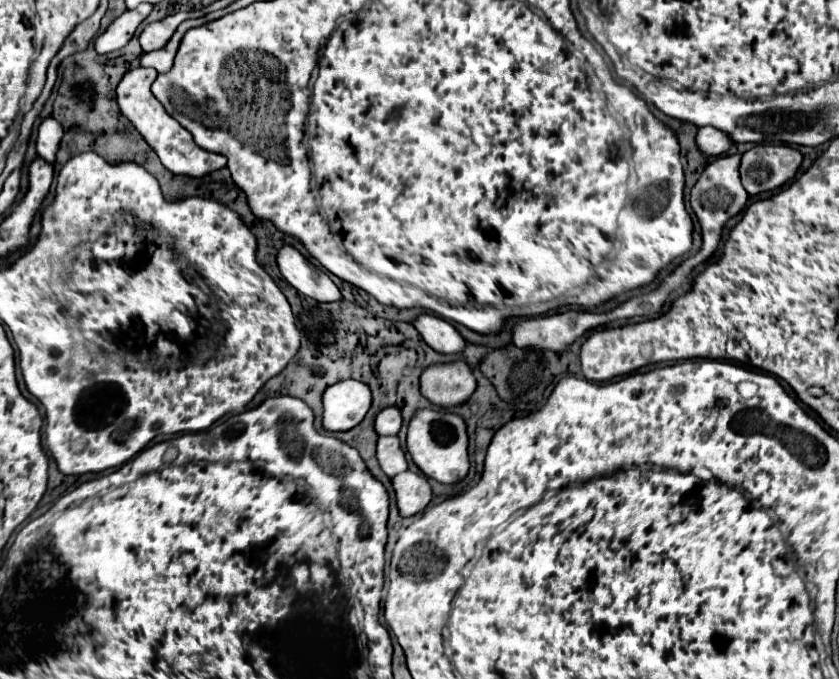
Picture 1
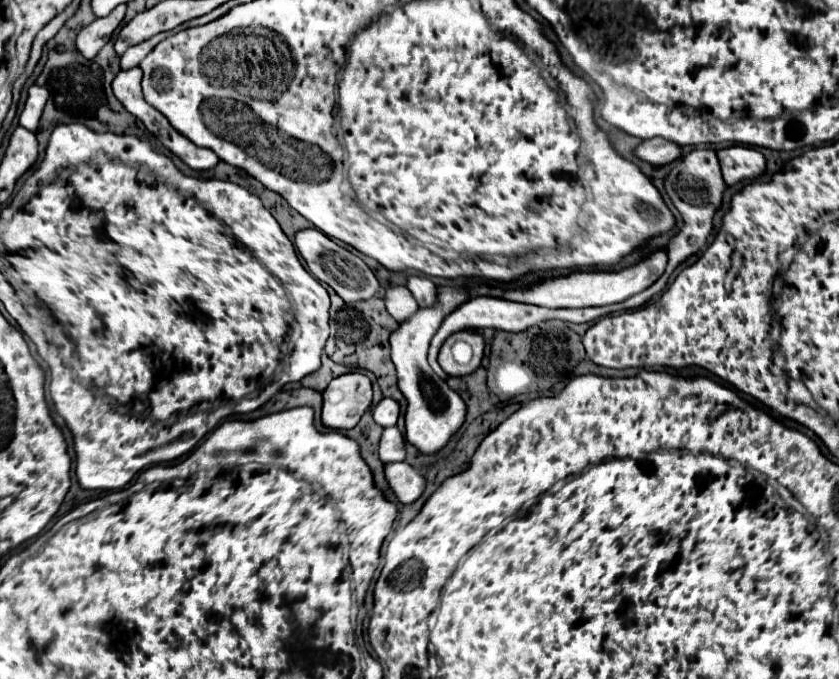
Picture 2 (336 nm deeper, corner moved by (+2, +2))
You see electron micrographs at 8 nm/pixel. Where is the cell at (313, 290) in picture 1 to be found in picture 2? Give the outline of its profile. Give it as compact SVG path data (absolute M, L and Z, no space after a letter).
M303 229L295 235L295 245L299 255L303 257L307 269L323 283L331 285L337 295L345 301L363 301L373 297L375 293L381 291L379 279L375 275L375 271L355 253L351 253L349 249L337 245L333 239L329 239L327 235L323 235L319 229Z

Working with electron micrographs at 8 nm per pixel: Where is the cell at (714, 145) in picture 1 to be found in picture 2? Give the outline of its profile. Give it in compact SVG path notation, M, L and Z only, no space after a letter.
M649 139L649 141L641 141L633 149L633 153L641 161L647 161L655 167L661 167L661 165L675 161L681 155L681 147L675 147L673 143L663 143L663 139Z

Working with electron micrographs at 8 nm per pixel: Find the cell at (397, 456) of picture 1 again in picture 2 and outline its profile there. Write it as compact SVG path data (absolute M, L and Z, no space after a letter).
M387 427L383 431L379 457L383 463L393 463L393 461L405 459L405 439L397 427Z

